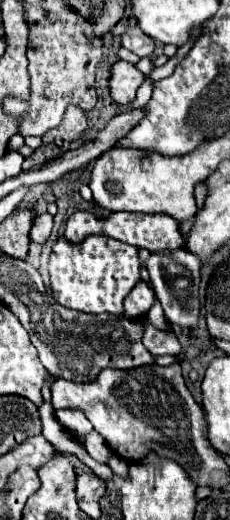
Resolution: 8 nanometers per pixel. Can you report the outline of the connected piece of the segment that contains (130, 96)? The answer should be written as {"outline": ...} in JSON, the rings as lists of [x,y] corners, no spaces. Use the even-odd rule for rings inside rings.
{"outline":[[[116,62],[112,68],[112,78],[110,78],[110,92],[112,98],[120,106],[130,106],[136,98],[136,90],[144,82],[144,74],[130,62]]]}

